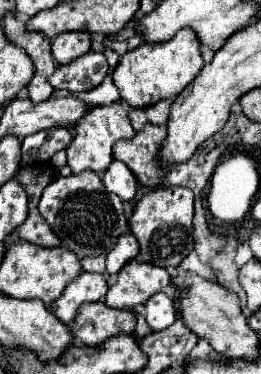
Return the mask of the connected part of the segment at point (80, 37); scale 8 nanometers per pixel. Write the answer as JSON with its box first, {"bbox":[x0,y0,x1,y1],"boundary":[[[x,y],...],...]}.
{"bbox":[52,31,90,65],"boundary":[[[84,31],[62,33],[52,41],[52,55],[60,65],[72,63],[72,59],[78,59],[88,51],[90,51],[90,33]]]}

